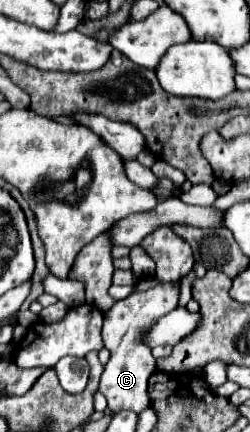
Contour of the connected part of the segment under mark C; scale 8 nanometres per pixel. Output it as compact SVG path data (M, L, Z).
M161 283L149 291L133 293L113 305L109 313L105 313L103 323L103 345L111 351L111 357L105 365L105 371L101 375L99 391L105 395L107 405L111 411L135 411L141 413L149 407L147 397L147 379L157 369L155 357L151 355L151 349L141 341L145 335L145 327L157 323L163 313L169 313L177 307L179 301L179 285L177 283Z

